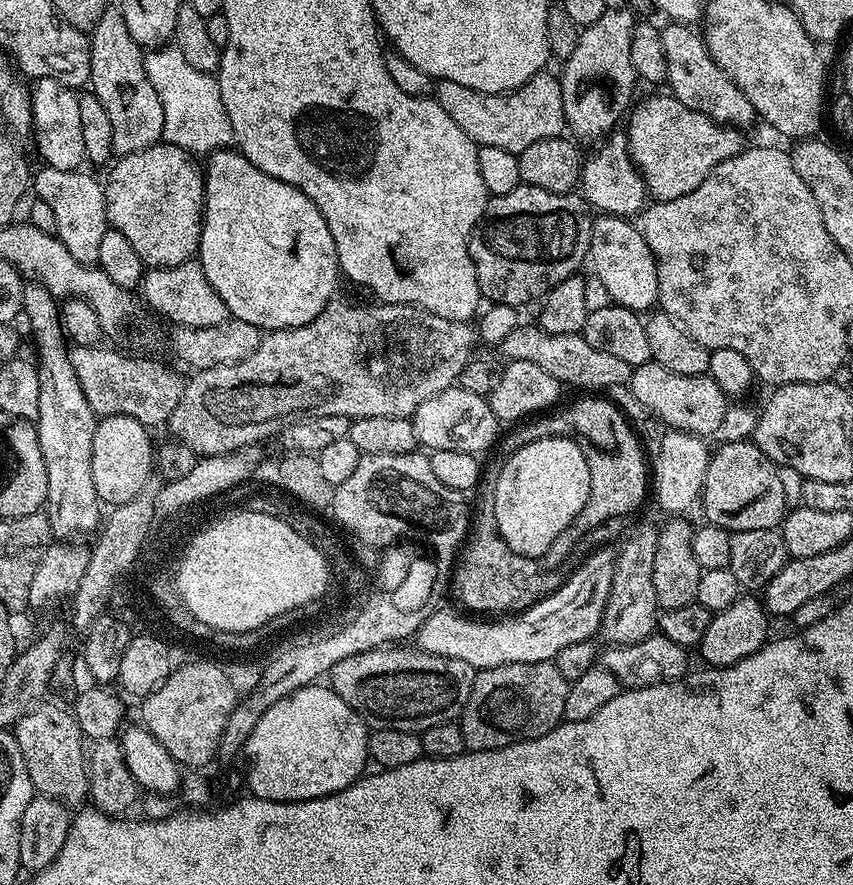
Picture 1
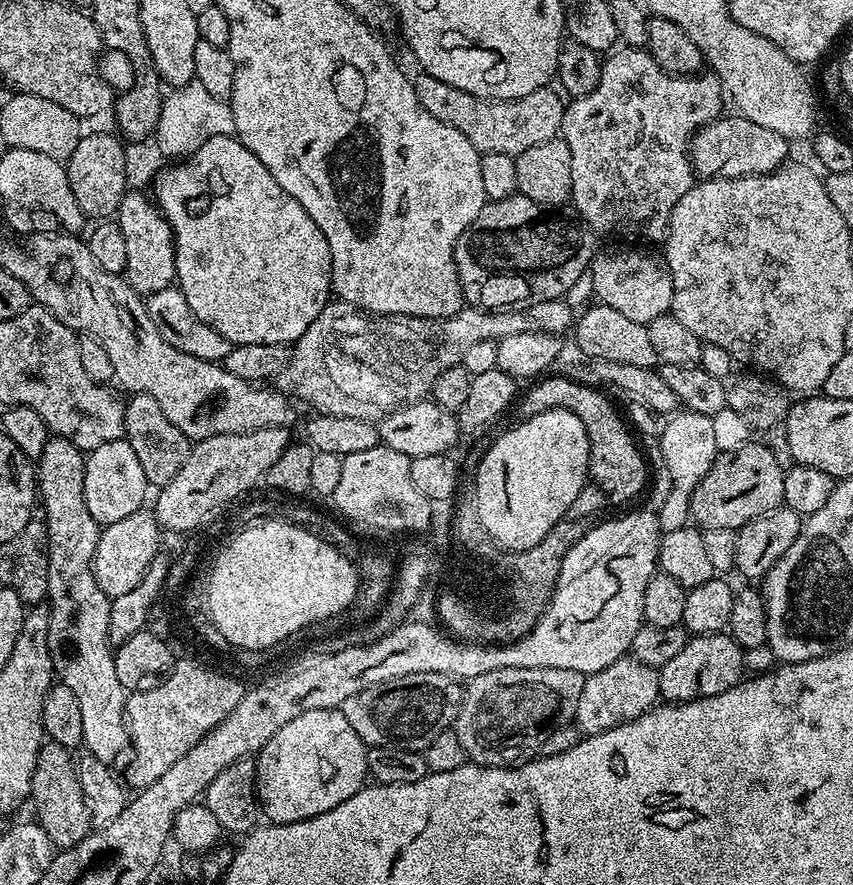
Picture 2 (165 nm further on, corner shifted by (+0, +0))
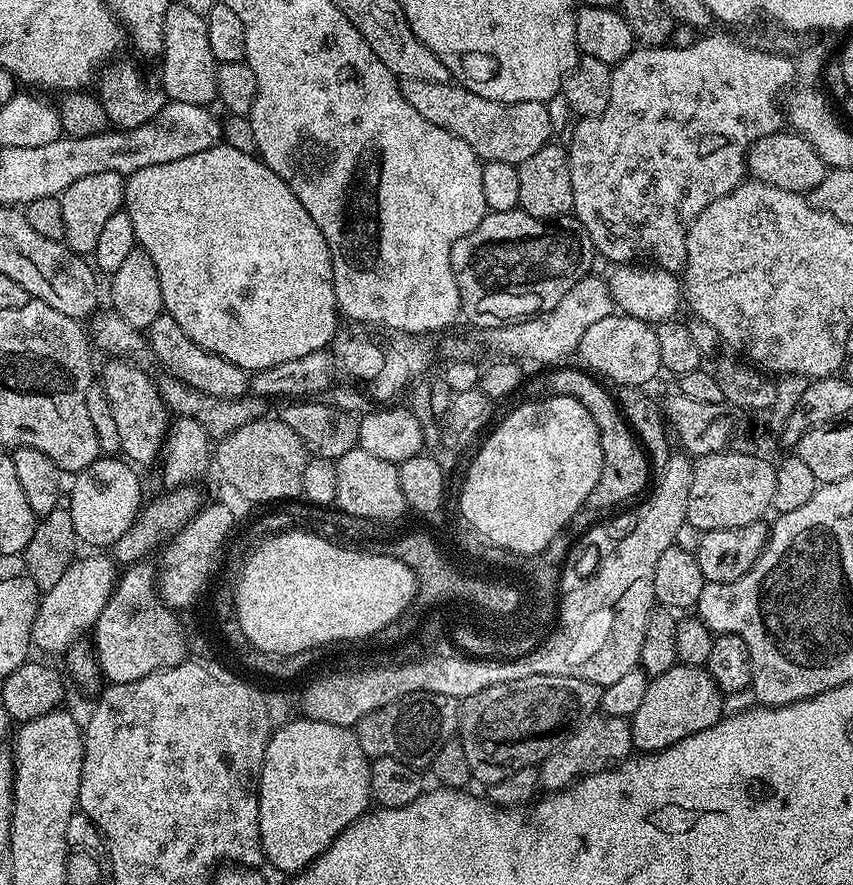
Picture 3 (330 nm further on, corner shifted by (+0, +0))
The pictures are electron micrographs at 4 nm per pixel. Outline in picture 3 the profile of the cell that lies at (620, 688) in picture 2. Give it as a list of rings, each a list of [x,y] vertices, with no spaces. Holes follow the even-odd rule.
[[[597,714],[571,734],[565,735],[553,747],[550,755],[538,768],[541,785],[549,793],[559,792],[569,784],[575,784],[576,781],[596,772],[603,772],[621,760],[627,760],[633,752],[631,723],[622,716]]]

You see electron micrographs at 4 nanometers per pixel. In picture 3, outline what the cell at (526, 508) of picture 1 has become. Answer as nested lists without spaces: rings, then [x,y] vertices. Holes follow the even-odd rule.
[[[569,396],[535,399],[518,405],[483,437],[484,445],[482,440],[475,449],[476,457],[458,497],[461,520],[471,522],[475,531],[497,547],[524,556],[545,550],[558,533],[571,525],[574,514],[587,505],[594,486],[598,486],[598,474],[602,474],[602,442],[590,410]]]

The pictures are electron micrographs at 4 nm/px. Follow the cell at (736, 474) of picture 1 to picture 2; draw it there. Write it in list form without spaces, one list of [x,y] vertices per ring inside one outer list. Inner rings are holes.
[[[747,442],[730,452],[721,451],[710,470],[692,492],[690,516],[701,529],[731,528],[739,530],[784,503],[783,470],[770,454],[767,443]]]

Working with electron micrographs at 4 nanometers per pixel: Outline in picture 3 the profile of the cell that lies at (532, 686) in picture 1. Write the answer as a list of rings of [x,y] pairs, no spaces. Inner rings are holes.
[[[534,674],[534,678],[518,678],[514,682],[502,682],[498,686],[490,686],[490,690],[478,690],[478,694],[465,698],[458,708],[458,739],[462,747],[466,750],[466,762],[470,762],[473,781],[479,782],[479,780],[481,780],[481,785],[484,786],[497,784],[498,782],[502,782],[502,778],[510,778],[510,774],[514,774],[518,770],[543,764],[544,759],[550,755],[554,747],[554,740],[551,740],[551,736],[556,736],[555,738],[563,737],[565,734],[571,733],[573,730],[579,728],[581,724],[585,724],[588,720],[591,720],[593,716],[597,715],[600,707],[601,691],[601,685],[590,682],[589,680]]]

